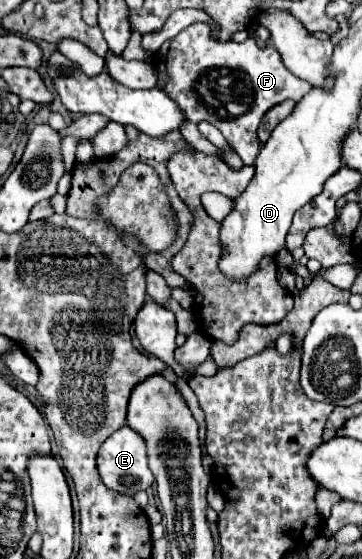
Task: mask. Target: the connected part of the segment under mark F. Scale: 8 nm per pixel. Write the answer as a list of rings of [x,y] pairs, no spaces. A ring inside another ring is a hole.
[[[195,22],[171,38],[155,56],[155,66],[159,74],[157,88],[167,92],[187,120],[207,120],[217,126],[245,164],[253,164],[259,154],[257,128],[267,110],[287,98],[297,102],[313,88],[283,66],[271,44],[259,48],[251,36],[245,42],[221,42],[211,36],[205,22]]]

